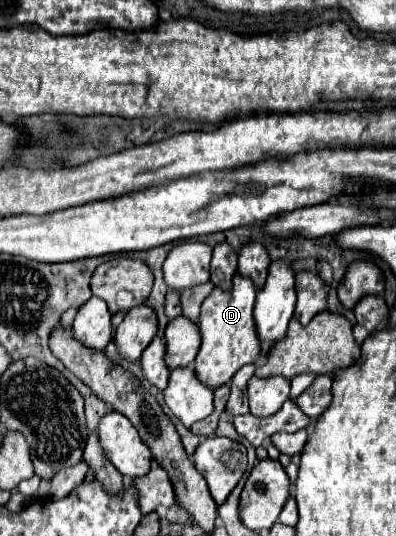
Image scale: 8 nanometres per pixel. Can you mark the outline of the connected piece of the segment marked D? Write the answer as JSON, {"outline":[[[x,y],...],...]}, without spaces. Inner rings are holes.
{"outline":[[[237,274],[233,276],[233,292],[215,288],[209,294],[209,298],[203,302],[201,318],[199,318],[203,344],[195,358],[195,372],[197,372],[197,378],[213,390],[227,384],[241,366],[253,364],[261,358],[261,342],[257,336],[255,322],[253,322],[255,294],[257,292],[255,292],[253,282]]]}

